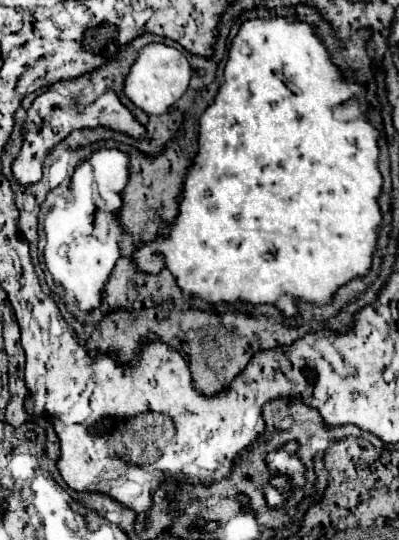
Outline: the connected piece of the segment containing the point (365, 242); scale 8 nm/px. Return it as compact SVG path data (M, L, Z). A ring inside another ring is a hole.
M271 18L271 20L249 20L249 22L245 22L245 24L243 24L243 26L241 26L241 28L239 28L239 34L237 34L237 38L235 38L235 40L233 40L233 48L231 48L231 52L229 52L229 60L227 60L227 66L225 66L225 82L223 82L223 84L221 84L221 88L219 88L219 94L217 94L217 98L215 98L215 102L213 102L213 106L209 106L209 108L207 108L207 110L205 110L205 112L203 112L203 116L201 116L201 120L199 120L199 144L201 144L201 150L199 150L199 154L197 154L197 158L195 158L195 162L193 162L193 166L191 166L191 170L189 170L189 176L187 176L187 182L185 182L185 190L183 190L183 194L181 194L181 208L179 208L179 218L177 218L177 220L175 220L175 224L173 224L173 232L171 232L171 238L169 238L169 240L157 240L157 242L149 242L149 244L145 244L145 246L143 246L143 248L141 248L141 250L139 250L139 252L135 252L135 254L133 254L133 260L135 260L135 262L137 262L137 264L139 264L139 268L141 268L141 270L143 270L143 272L151 272L151 274L157 274L157 272L159 272L159 270L161 270L161 268L163 268L163 266L167 266L167 268L169 268L169 270L171 270L171 272L173 272L173 274L175 274L175 276L177 276L177 284L179 284L179 286L181 286L181 288L183 288L183 290L185 290L185 292L189 292L189 294L195 294L195 296L203 296L203 298L205 298L205 300L209 300L209 302L211 302L211 304L217 304L217 302L235 302L235 300L245 300L245 302L251 302L251 304L259 304L259 302L275 302L275 304L277 304L277 306L279 306L279 308L281 308L281 310L283 310L283 312L285 312L285 314L287 314L287 316L291 316L291 314L293 314L293 312L295 312L295 298L301 298L301 300L309 300L309 302L315 302L315 304L319 304L319 306L323 306L323 304L327 304L327 302L329 302L329 300L331 300L331 296L333 296L333 292L335 292L335 290L337 290L337 288L339 288L339 286L341 286L341 284L347 284L347 282L349 282L349 280L353 280L353 278L359 278L359 276L363 276L363 274L365 274L365 272L367 272L367 270L369 270L369 266L371 266L371 254L373 254L373 248L375 248L375 242L377 242L377 232L375 232L375 230L377 230L377 224L379 224L379 222L381 222L381 212L379 212L379 204L377 204L377 196L379 196L379 190L381 190L381 184L383 184L383 178L381 178L381 174L379 174L379 168L377 168L377 156L379 156L379 148L377 148L377 130L375 130L375 128L373 128L373 126L371 126L371 124L367 124L367 122L365 122L365 120L363 120L363 118L359 118L359 116L357 116L357 118L351 118L351 120L349 120L349 122L345 122L345 120L339 120L339 118L335 118L335 114L332 114L332 109L333 109L333 108L334 108L334 107L335 107L335 108L343 108L343 106L349 106L349 102L353 102L353 100L355 100L355 96L357 96L357 95L358 95L358 91L359 91L359 84L358 84L358 83L356 83L356 82L354 82L354 81L347 81L347 80L345 80L345 79L344 79L344 78L343 78L343 76L342 76L342 73L341 73L341 71L340 71L340 70L337 70L337 68L335 68L335 66L333 66L333 64L331 64L331 60L329 60L329 56L327 56L327 50L325 50L325 46L323 46L323 44L321 44L321 42L319 42L319 40L317 40L317 36L315 36L315 34L313 34L313 28L311 28L311 26L309 26L309 24L307 24L307 22L301 22L301 20L299 20L299 18L293 18L293 20L285 20L285 18ZM245 47L248 47L248 48L250 48L250 49L251 49L251 53L252 53L252 50L253 50L253 52L255 52L255 54L259 54L259 56L261 56L261 58L263 58L263 60L267 60L267 64L269 64L269 66L271 66L271 68L273 68L273 70L274 70L274 73L275 73L275 74L276 74L276 75L277 75L277 76L278 76L278 77L279 77L279 73L281 73L281 74L282 74L282 75L283 75L283 76L284 76L284 78L285 78L285 79L286 79L286 80L287 80L287 81L288 81L288 82L289 82L289 83L290 83L290 84L291 84L291 85L293 85L293 86L294 86L294 87L295 87L295 88L296 88L296 92L295 92L295 93L294 93L294 94L293 94L293 92L291 92L291 90L289 90L289 88L287 88L287 86L285 86L285 84L283 84L283 82L281 82L281 80L279 80L279 78L277 78L277 76L275 76L275 74L273 74L273 70L271 70L271 68L267 68L267 64L265 64L265 62L263 62L263 60L259 60L259 58L253 58L253 56L245 56L245 54L243 54L243 48L245 48Z

